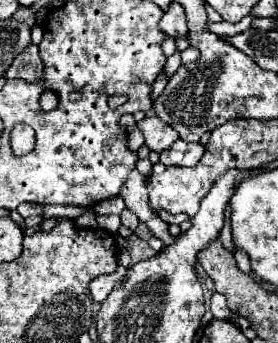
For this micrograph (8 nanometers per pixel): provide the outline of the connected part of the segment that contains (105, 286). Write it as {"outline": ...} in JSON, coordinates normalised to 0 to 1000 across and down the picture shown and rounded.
{"outline":[[[428,773],[421,790],[399,796],[399,802],[356,802],[356,808],[342,808],[342,813],[320,825],[327,872],[349,878],[349,883],[378,878],[378,866],[392,860],[392,848],[428,825],[428,813],[442,813],[442,802],[450,802],[450,778]]]}

